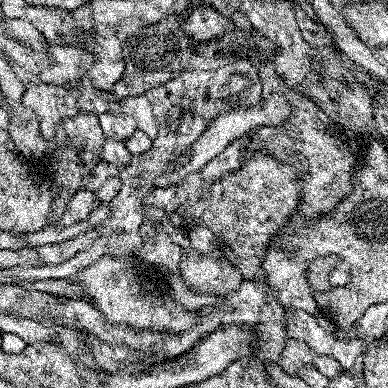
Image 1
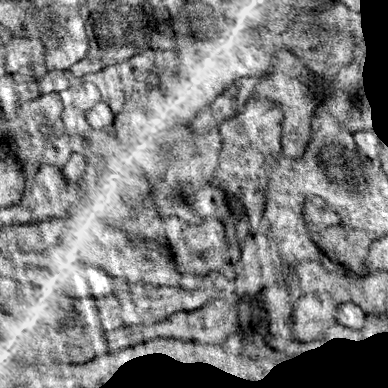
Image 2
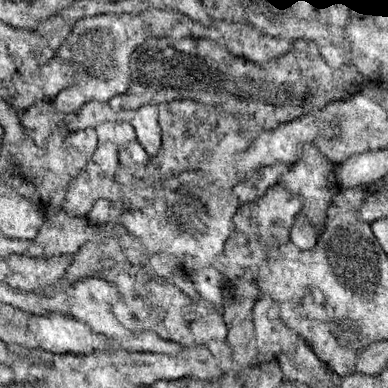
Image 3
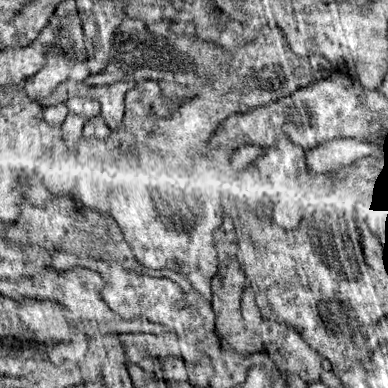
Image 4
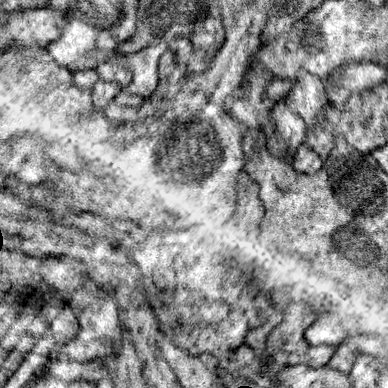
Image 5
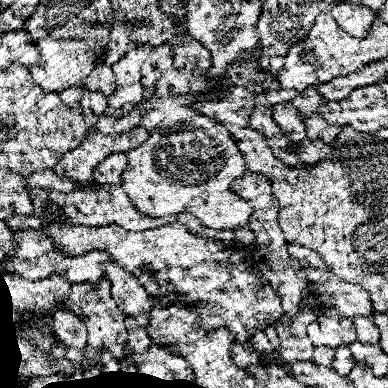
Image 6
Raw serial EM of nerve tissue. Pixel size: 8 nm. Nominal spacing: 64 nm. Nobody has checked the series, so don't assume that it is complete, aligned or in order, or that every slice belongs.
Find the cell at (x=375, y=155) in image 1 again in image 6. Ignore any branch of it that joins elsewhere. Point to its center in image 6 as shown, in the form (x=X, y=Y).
(x=364, y=207)

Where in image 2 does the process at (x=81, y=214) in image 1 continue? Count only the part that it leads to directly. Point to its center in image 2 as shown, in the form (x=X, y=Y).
(x=48, y=195)

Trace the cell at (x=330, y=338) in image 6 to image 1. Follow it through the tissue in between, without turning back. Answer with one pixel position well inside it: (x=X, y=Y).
(x=294, y=353)

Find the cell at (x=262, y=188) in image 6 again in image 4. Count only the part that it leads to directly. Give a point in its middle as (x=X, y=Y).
(x=229, y=284)

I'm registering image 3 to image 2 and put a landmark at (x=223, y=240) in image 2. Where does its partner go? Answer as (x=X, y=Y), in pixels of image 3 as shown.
(x=211, y=316)

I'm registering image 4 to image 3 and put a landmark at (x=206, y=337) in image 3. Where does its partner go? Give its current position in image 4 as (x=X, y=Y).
(x=194, y=323)

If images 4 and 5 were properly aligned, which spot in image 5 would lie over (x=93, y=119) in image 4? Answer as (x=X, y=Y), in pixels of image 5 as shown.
(x=125, y=90)

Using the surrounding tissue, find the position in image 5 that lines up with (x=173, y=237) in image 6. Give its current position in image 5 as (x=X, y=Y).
(x=188, y=246)

